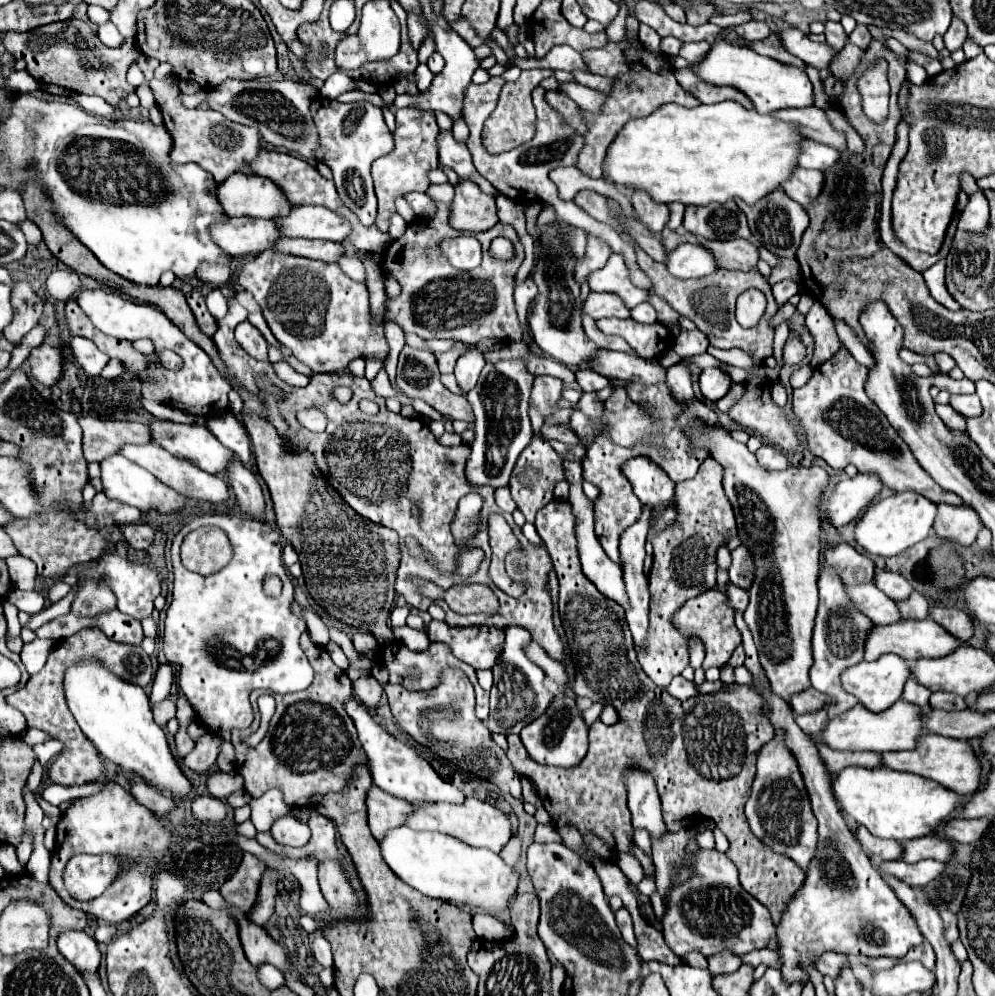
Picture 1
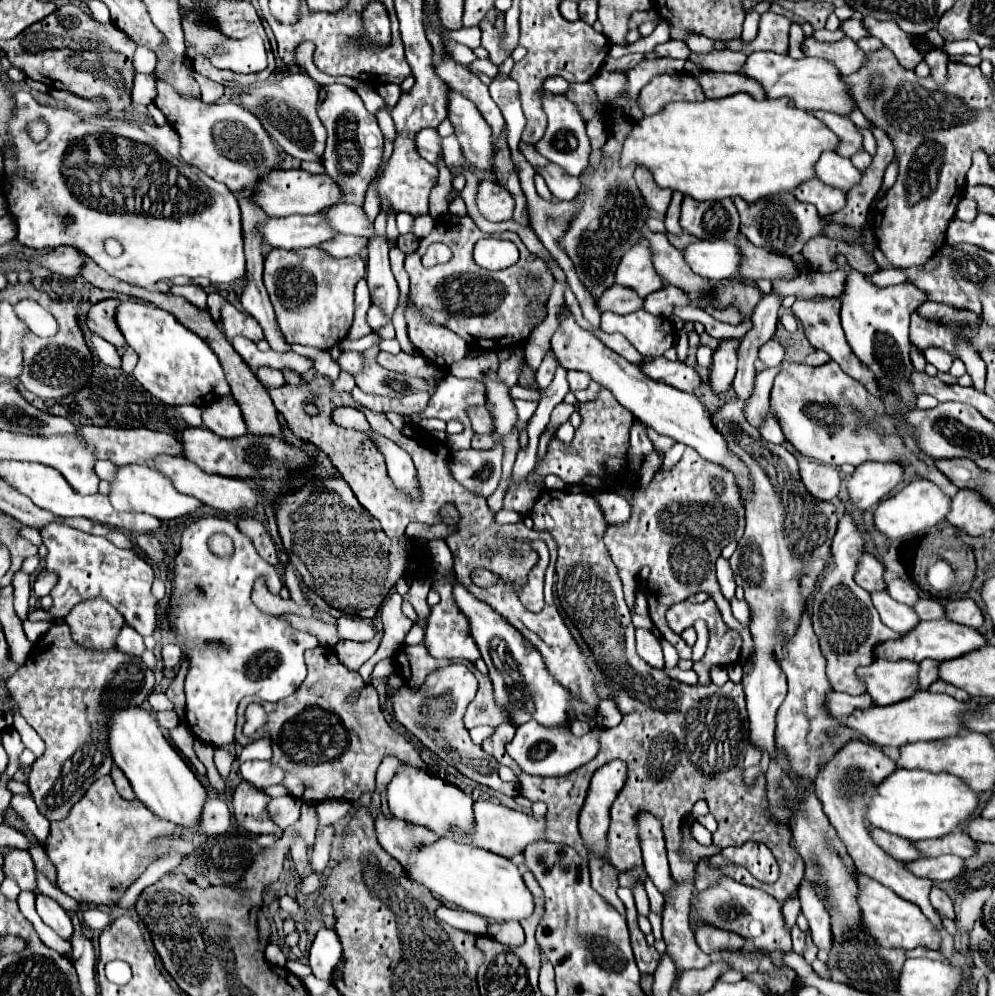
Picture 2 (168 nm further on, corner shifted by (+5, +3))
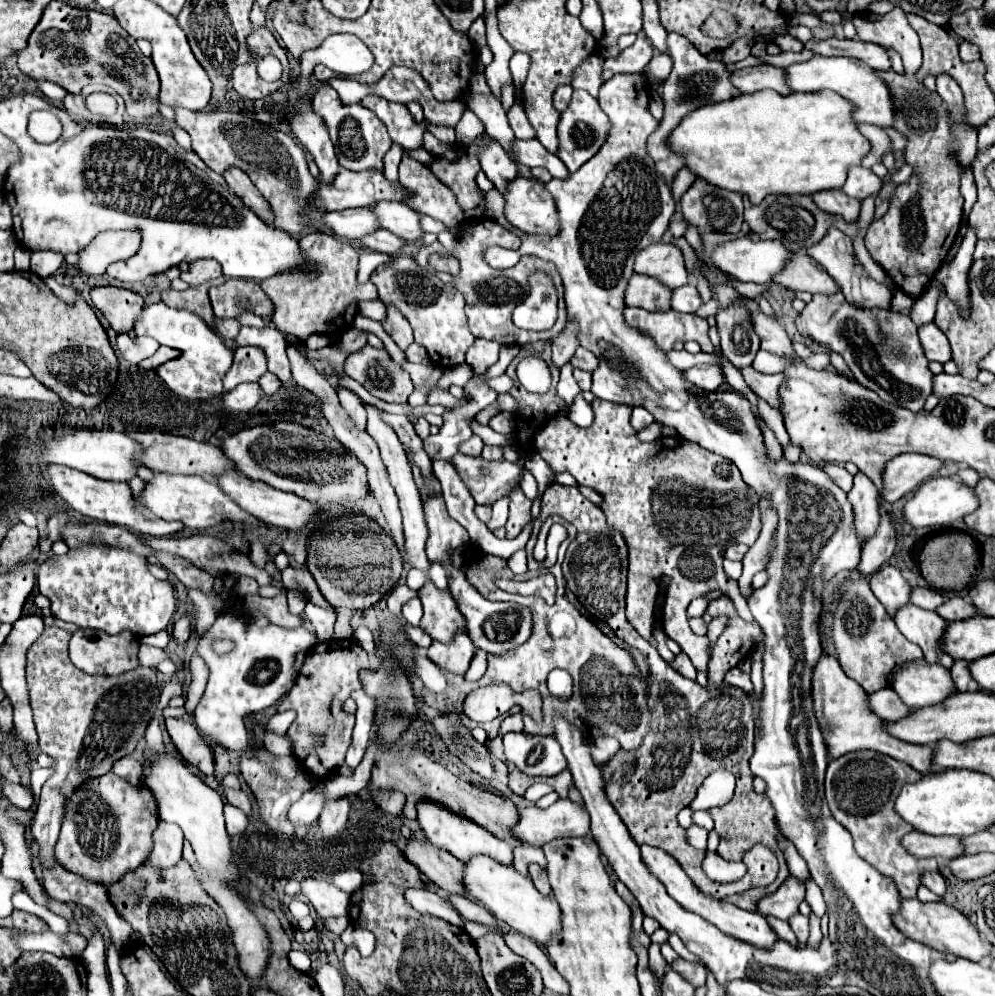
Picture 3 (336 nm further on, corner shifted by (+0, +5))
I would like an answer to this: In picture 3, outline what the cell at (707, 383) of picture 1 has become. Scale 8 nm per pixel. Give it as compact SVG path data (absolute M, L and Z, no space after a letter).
M735 305L735 309L721 309L717 313L717 329L723 355L737 369L749 367L759 351L759 337L755 335L749 313L743 305Z

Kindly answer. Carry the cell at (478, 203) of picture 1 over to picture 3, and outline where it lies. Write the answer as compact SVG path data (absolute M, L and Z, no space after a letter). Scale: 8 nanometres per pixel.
M515 177L501 191L505 199L505 219L525 233L555 235L559 231L553 197L529 179Z

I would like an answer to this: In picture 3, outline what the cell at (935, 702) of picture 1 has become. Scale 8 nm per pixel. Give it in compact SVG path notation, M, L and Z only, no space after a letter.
M955 661L949 671L951 671L951 677L953 677L957 691L977 691L979 689L977 683L973 681L973 677L969 677L971 673L967 669L967 661Z

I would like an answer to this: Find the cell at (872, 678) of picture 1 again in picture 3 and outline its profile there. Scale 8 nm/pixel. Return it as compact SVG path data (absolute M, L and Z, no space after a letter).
M923 659L909 661L893 673L891 689L909 707L935 705L955 691L951 675L939 665L931 665Z

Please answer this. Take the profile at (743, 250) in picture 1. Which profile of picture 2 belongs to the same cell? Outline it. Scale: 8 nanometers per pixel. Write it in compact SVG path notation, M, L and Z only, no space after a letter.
M742 237L742 241L738 243L744 261L742 261L742 269L740 275L748 281L758 281L758 279L784 279L784 277L794 277L798 273L794 261L790 257L784 255L774 255L762 247L754 247L748 239Z

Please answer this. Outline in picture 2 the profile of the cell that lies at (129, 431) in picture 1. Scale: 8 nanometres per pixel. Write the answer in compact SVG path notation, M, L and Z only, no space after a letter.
M82 427L82 435L90 443L90 451L96 455L96 459L108 459L116 465L154 465L158 455L170 455L170 457L182 457L184 447L182 441L176 435L162 433L162 431L150 431L146 427L138 429L114 429L114 427Z

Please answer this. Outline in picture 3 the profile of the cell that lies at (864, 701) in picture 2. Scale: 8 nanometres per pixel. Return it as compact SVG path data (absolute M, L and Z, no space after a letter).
M889 687L867 695L867 705L883 721L897 721L897 719L905 717L911 711L907 705L903 705L899 701L897 693L893 689L889 689Z

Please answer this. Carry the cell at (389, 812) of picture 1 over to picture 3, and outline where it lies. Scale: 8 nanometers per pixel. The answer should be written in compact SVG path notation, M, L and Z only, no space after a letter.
M407 839L403 845L403 855L409 863L413 863L427 879L439 885L447 893L463 893L463 885L459 885L459 873L463 873L463 863L447 853L445 849L431 845L427 839Z

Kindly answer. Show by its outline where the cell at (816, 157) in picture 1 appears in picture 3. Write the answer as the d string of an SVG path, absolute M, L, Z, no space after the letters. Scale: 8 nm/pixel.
M851 165L847 181L841 187L841 191L847 193L849 197L863 201L865 197L877 193L881 187L883 187L883 181L871 169L865 169L861 165Z

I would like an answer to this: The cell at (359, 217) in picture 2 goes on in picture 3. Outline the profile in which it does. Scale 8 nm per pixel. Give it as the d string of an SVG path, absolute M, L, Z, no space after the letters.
M379 201L369 209L375 213L381 229L391 231L405 241L417 241L423 235L419 227L421 215L409 209L403 201Z

